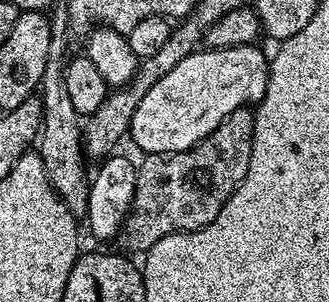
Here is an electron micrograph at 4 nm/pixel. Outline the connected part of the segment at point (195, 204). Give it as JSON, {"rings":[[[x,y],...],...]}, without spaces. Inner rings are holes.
{"rings":[[[250,107],[233,110],[233,114],[222,120],[209,135],[196,144],[195,147],[184,152],[153,152],[142,157],[138,161],[135,173],[137,174],[137,186],[133,194],[131,209],[127,217],[123,219],[121,229],[121,241],[131,252],[146,254],[150,248],[161,238],[178,232],[196,232],[199,228],[209,226],[221,214],[225,202],[238,188],[239,183],[245,178],[249,170],[249,158],[251,157],[251,139],[253,138],[253,126],[255,125],[255,113]]]}

